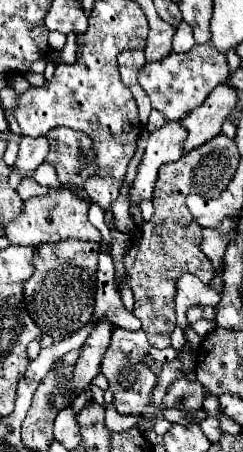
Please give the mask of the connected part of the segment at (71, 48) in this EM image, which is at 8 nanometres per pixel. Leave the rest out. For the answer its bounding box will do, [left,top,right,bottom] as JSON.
[60,35,76,63]

